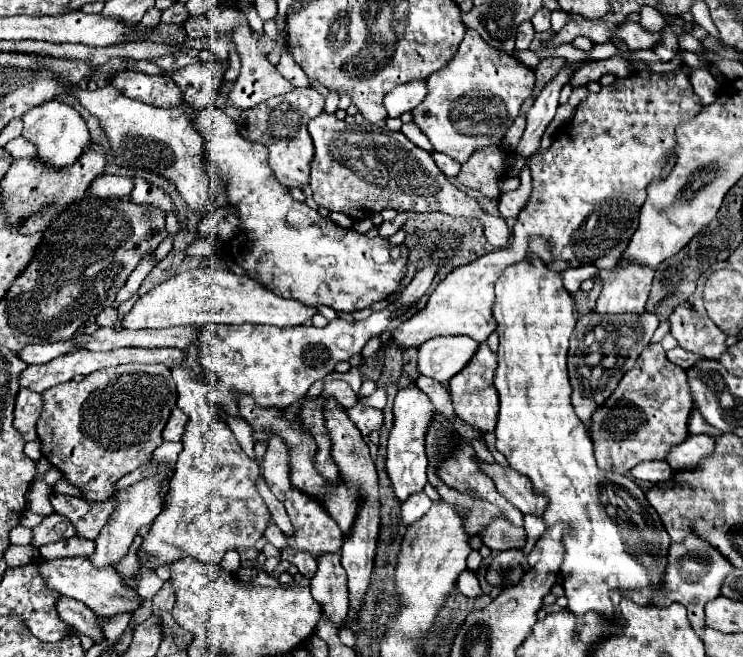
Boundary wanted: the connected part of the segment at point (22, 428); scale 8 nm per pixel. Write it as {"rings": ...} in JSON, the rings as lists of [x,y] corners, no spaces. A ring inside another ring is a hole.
{"rings":[[[21,387],[17,394],[14,407],[15,429],[23,435],[25,441],[37,441],[35,423],[41,413],[41,395]]]}

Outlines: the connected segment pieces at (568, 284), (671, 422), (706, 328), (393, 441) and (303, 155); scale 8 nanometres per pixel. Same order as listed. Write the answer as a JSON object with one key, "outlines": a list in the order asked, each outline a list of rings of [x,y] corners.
{"outlines":[[[[595,265],[569,269],[569,271],[565,271],[565,273],[563,273],[563,285],[565,285],[565,289],[573,295],[585,279],[593,279],[597,273],[599,273],[599,269],[597,269]]],[[[659,343],[645,347],[637,361],[639,362],[636,362],[636,366],[641,367],[633,367],[623,375],[617,391],[611,395],[611,399],[607,399],[605,407],[595,411],[591,421],[593,425],[591,437],[593,437],[597,465],[605,471],[613,471],[619,475],[629,475],[629,471],[643,461],[663,461],[667,451],[685,439],[689,413],[693,409],[685,371],[667,359],[665,349]]],[[[703,279],[697,281],[695,293],[685,303],[681,303],[669,317],[671,335],[685,351],[703,355],[707,359],[719,359],[721,351],[725,351],[727,335],[719,331],[717,325],[711,323],[711,319],[705,315],[701,293]]],[[[407,387],[399,389],[393,405],[395,413],[395,425],[389,435],[389,445],[387,445],[387,475],[391,479],[393,491],[399,497],[399,501],[407,499],[413,493],[423,491],[427,483],[427,453],[425,453],[425,435],[427,429],[433,421],[435,409],[431,399],[419,389],[419,387]]],[[[311,87],[295,89],[289,95],[279,95],[259,103],[251,109],[245,109],[239,119],[239,133],[249,139],[265,145],[269,149],[269,165],[279,183],[285,187],[307,187],[309,185],[309,171],[313,161],[313,141],[307,131],[307,121],[317,117],[323,111],[325,99]]]]}

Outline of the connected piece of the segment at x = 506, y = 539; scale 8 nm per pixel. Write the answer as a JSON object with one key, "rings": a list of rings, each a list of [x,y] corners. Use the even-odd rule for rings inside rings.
{"rings":[[[495,519],[491,527],[485,529],[481,539],[489,549],[499,553],[509,549],[523,549],[527,543],[527,533],[523,527],[517,527],[507,519]]]}

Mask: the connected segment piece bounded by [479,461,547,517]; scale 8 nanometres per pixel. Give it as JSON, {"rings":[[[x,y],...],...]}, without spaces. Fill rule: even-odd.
{"rings":[[[479,461],[479,463],[483,467],[483,471],[495,481],[497,491],[507,501],[511,501],[521,513],[529,513],[529,515],[537,515],[537,517],[543,515],[543,511],[547,507],[547,501],[545,501],[543,495],[539,495],[533,489],[533,483],[525,475],[521,475],[513,469],[505,469],[497,463],[495,465],[483,463],[483,461]]]}

